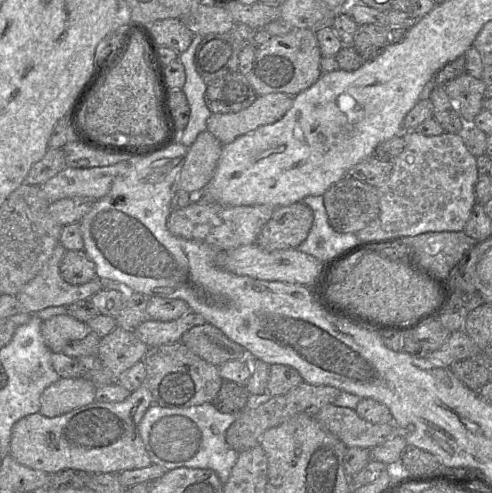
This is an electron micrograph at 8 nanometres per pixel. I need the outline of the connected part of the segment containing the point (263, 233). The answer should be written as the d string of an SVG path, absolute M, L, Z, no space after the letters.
M303 202L277 207L260 230L257 245L268 252L296 249L307 238L313 220L312 209Z

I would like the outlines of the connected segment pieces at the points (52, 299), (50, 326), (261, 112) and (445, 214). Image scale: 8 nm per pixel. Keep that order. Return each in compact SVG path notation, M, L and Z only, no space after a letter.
M58 244L39 273L17 294L22 313L37 313L51 306L69 306L90 299L103 290L99 279L81 285L66 282L60 274L60 262L67 250Z
M68 314L43 320L41 333L52 353L79 358L96 356L101 338L87 325Z
M269 93L258 96L249 107L235 113L212 113L206 122L206 130L222 145L281 119L291 108L293 97L285 93Z
M416 131L403 132L404 149L393 159L388 180L377 188L379 215L356 233L358 242L397 241L426 232L463 231L476 203L476 157L466 148L462 134L425 136Z

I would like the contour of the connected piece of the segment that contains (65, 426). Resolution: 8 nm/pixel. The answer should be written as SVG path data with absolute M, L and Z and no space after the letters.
M141 386L122 402L94 401L54 418L34 413L14 424L10 454L18 463L48 474L65 469L119 474L148 467L152 462L140 437L139 424L152 404L150 391Z

